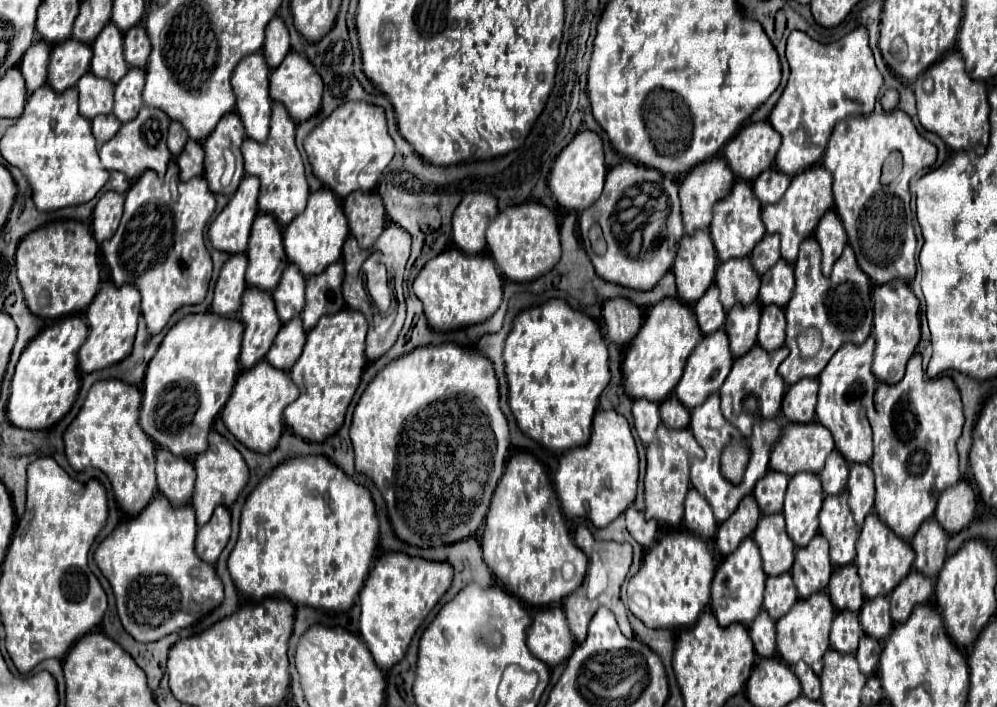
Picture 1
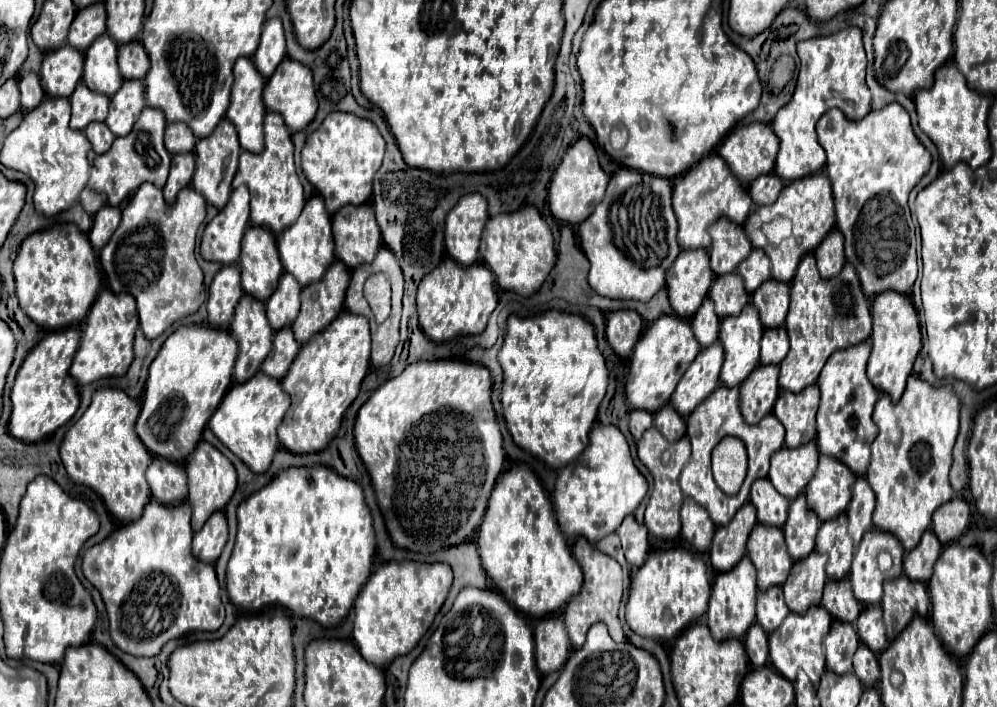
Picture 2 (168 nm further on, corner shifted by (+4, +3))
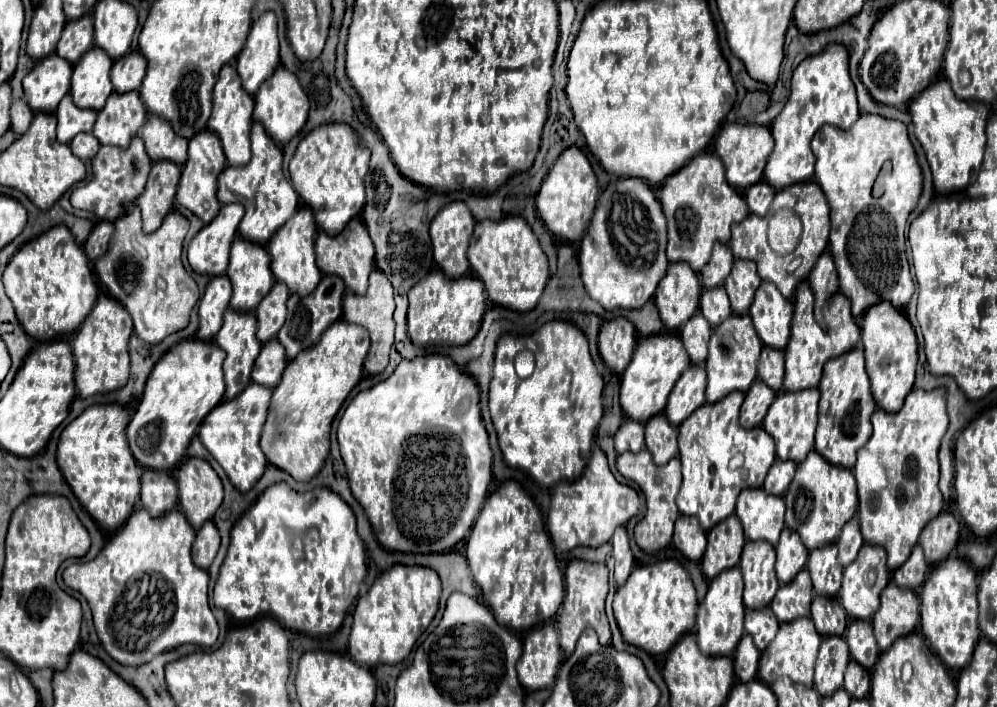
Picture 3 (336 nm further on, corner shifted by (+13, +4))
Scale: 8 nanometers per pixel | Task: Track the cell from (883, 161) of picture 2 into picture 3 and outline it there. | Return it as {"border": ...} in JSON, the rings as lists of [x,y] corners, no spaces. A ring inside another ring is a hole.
{"border":[[[860,114],[856,124],[850,130],[840,130],[836,126],[824,124],[814,134],[814,154],[816,154],[816,174],[820,188],[826,194],[830,206],[830,252],[834,256],[834,264],[840,278],[840,292],[852,300],[852,314],[858,318],[870,306],[878,302],[890,302],[896,308],[908,304],[914,294],[914,282],[908,268],[906,258],[906,220],[910,210],[914,208],[920,190],[922,190],[922,170],[916,160],[914,146],[908,138],[906,126],[892,118],[882,118],[878,114]],[[884,172],[884,192],[882,196],[874,196],[874,182]]]}

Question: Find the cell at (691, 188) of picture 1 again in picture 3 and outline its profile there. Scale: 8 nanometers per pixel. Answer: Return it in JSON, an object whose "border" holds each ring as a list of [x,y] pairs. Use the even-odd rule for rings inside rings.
{"border":[[[698,154],[682,170],[666,178],[660,190],[660,204],[668,222],[668,260],[688,262],[694,272],[708,262],[712,244],[730,240],[730,226],[750,214],[744,196],[726,182],[722,162],[716,154]]]}

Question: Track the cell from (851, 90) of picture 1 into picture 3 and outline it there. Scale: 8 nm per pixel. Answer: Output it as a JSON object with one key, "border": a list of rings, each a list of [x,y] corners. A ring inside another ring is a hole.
{"border":[[[832,42],[824,50],[804,58],[792,76],[790,98],[776,120],[770,124],[774,138],[774,150],[764,168],[764,180],[776,190],[794,182],[806,182],[814,176],[816,156],[810,150],[810,140],[822,124],[832,124],[840,130],[848,130],[860,116],[856,102],[856,88],[848,74],[848,52],[846,46]]]}

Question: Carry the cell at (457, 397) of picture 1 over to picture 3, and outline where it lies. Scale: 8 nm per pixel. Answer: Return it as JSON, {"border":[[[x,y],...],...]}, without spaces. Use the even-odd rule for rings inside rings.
{"border":[[[420,356],[414,360],[402,360],[390,378],[374,384],[368,390],[358,392],[358,396],[352,398],[352,402],[346,406],[344,416],[338,424],[338,442],[340,442],[342,460],[346,464],[350,488],[352,488],[354,496],[360,500],[360,504],[364,506],[366,516],[372,524],[372,530],[374,530],[378,542],[386,550],[414,552],[414,554],[446,552],[470,534],[472,524],[482,508],[482,502],[486,500],[488,486],[492,482],[492,450],[490,450],[488,434],[486,434],[486,428],[484,428],[484,422],[480,416],[480,388],[476,384],[476,380],[470,374],[466,374],[462,368],[458,368],[452,360],[448,360],[444,356]]]}

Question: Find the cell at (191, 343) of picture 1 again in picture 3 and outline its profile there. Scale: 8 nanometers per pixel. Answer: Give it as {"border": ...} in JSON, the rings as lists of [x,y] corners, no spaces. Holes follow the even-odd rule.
{"border":[[[200,338],[178,342],[156,362],[146,380],[138,410],[126,428],[130,450],[140,466],[172,470],[182,462],[204,416],[224,398],[222,362],[222,348],[212,340]]]}

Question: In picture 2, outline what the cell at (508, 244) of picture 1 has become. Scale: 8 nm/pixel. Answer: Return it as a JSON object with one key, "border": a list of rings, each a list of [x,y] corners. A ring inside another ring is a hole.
{"border":[[[533,205],[521,207],[515,213],[501,213],[491,217],[481,237],[479,255],[483,263],[495,273],[497,285],[501,289],[513,291],[523,297],[531,297],[539,291],[557,259],[553,235]]]}

